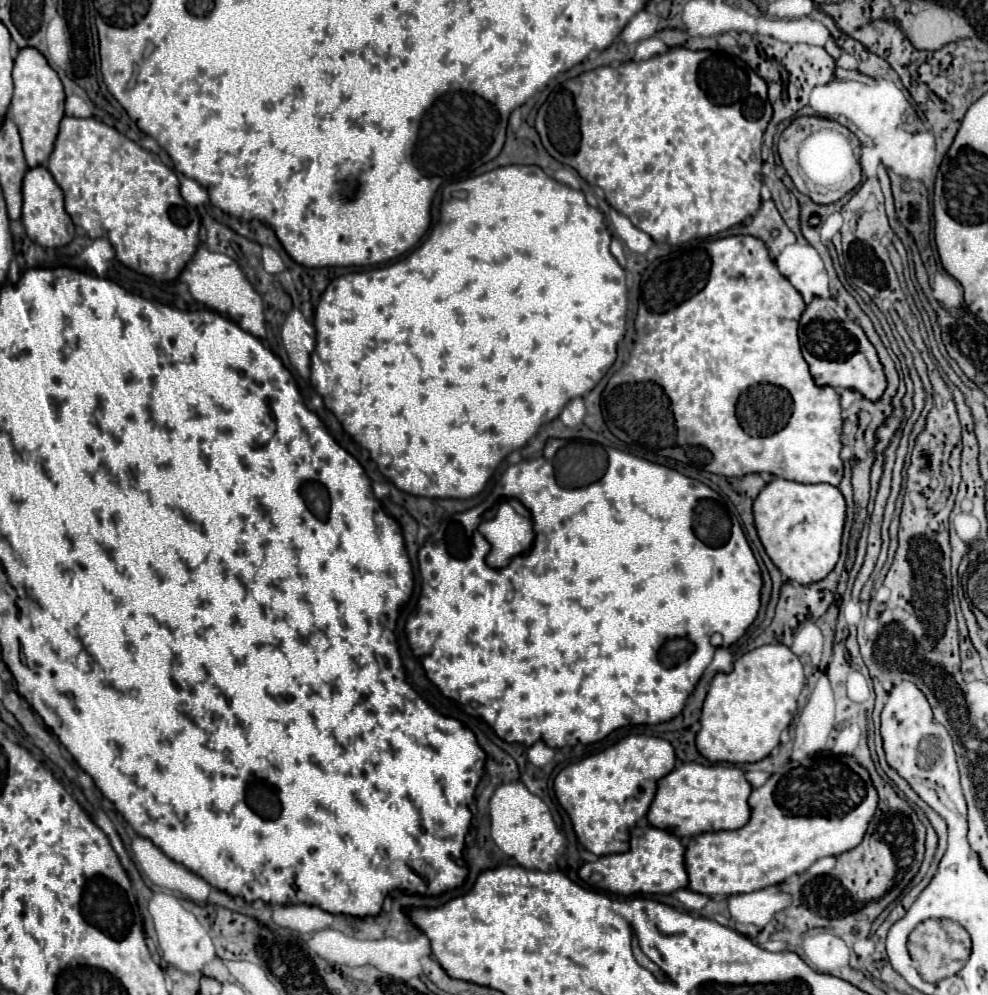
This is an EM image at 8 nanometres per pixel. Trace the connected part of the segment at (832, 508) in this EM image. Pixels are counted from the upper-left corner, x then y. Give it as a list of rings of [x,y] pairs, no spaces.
[[[784,478],[768,482],[752,506],[758,538],[774,566],[798,584],[826,578],[838,562],[846,502],[832,484],[800,484]]]

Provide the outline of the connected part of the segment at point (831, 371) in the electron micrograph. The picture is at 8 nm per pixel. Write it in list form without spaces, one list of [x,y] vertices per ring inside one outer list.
[[[814,298],[806,306],[800,316],[798,338],[804,360],[808,362],[810,374],[818,386],[858,390],[870,400],[878,400],[882,396],[886,388],[886,376],[876,350],[868,342],[864,330],[846,316],[844,308],[840,308],[834,298]]]

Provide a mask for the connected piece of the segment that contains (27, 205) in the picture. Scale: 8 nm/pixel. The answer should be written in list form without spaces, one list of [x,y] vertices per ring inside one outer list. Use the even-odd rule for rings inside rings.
[[[46,166],[28,168],[22,182],[22,224],[26,228],[26,234],[30,240],[44,248],[58,248],[72,240],[74,236],[74,224],[70,216],[64,210],[64,198],[62,190],[54,182],[52,174],[46,170]]]

